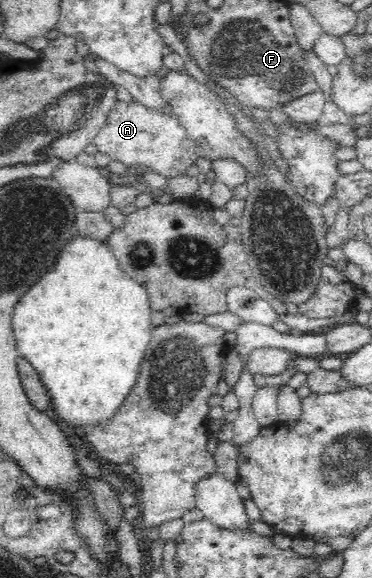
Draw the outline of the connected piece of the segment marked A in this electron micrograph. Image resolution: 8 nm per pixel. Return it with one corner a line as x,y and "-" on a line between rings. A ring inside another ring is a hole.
117,101
93,144
111,161
123,162
128,168
143,166
165,179
186,175
187,168
198,160
198,144
187,136
177,115
149,109
139,101

